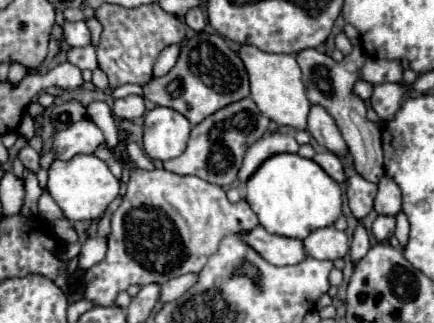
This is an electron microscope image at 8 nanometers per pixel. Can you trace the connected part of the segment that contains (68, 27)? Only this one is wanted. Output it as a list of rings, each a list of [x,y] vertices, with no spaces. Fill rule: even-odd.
[[[78,21],[78,23],[64,23],[64,35],[66,35],[66,41],[68,45],[72,47],[88,47],[92,43],[92,37],[90,37],[90,29],[84,21]]]

